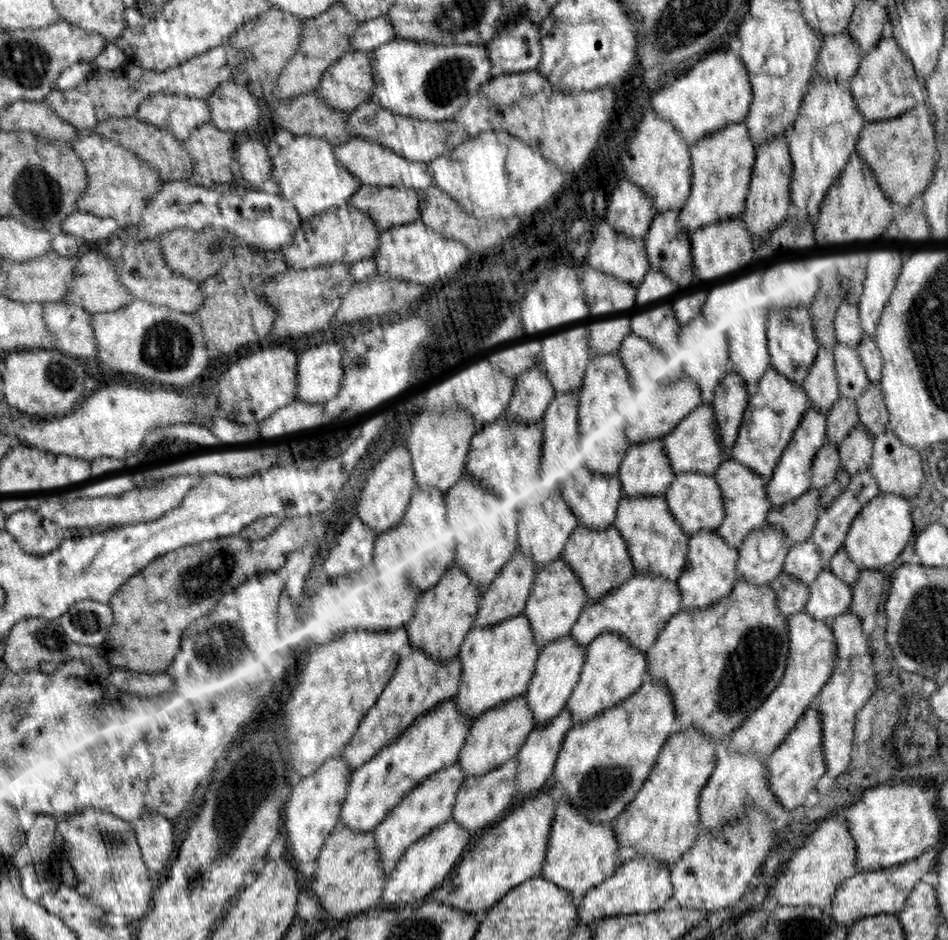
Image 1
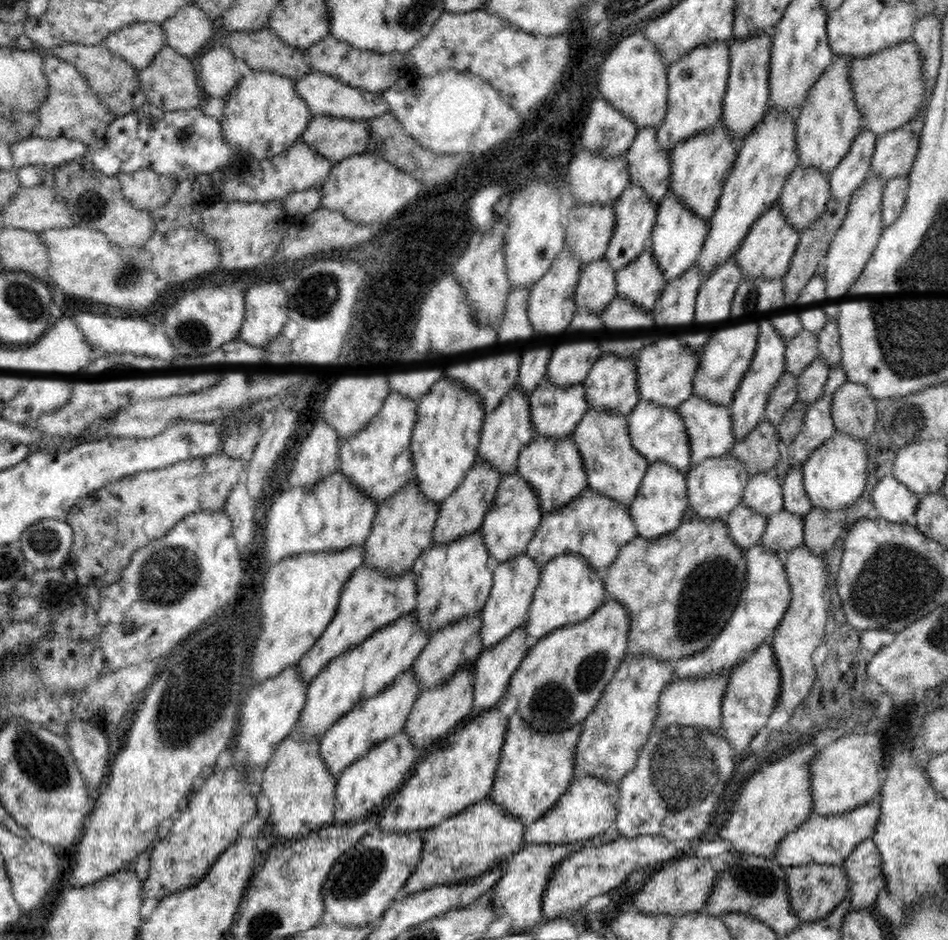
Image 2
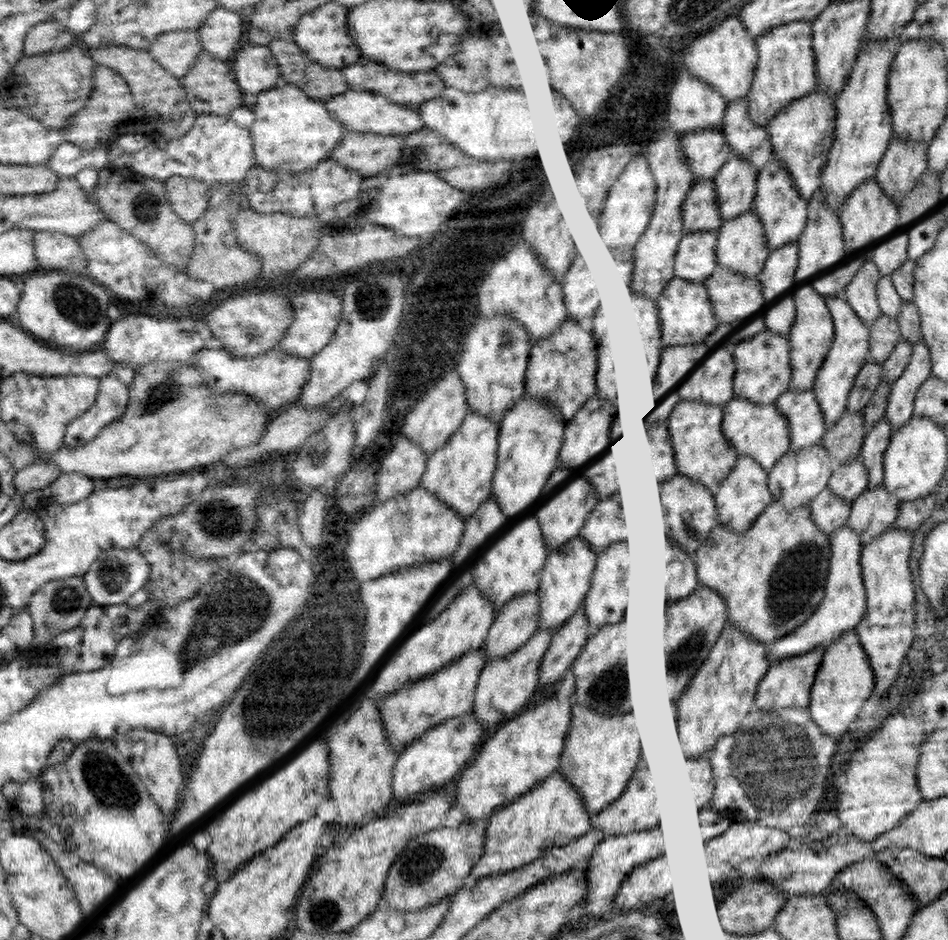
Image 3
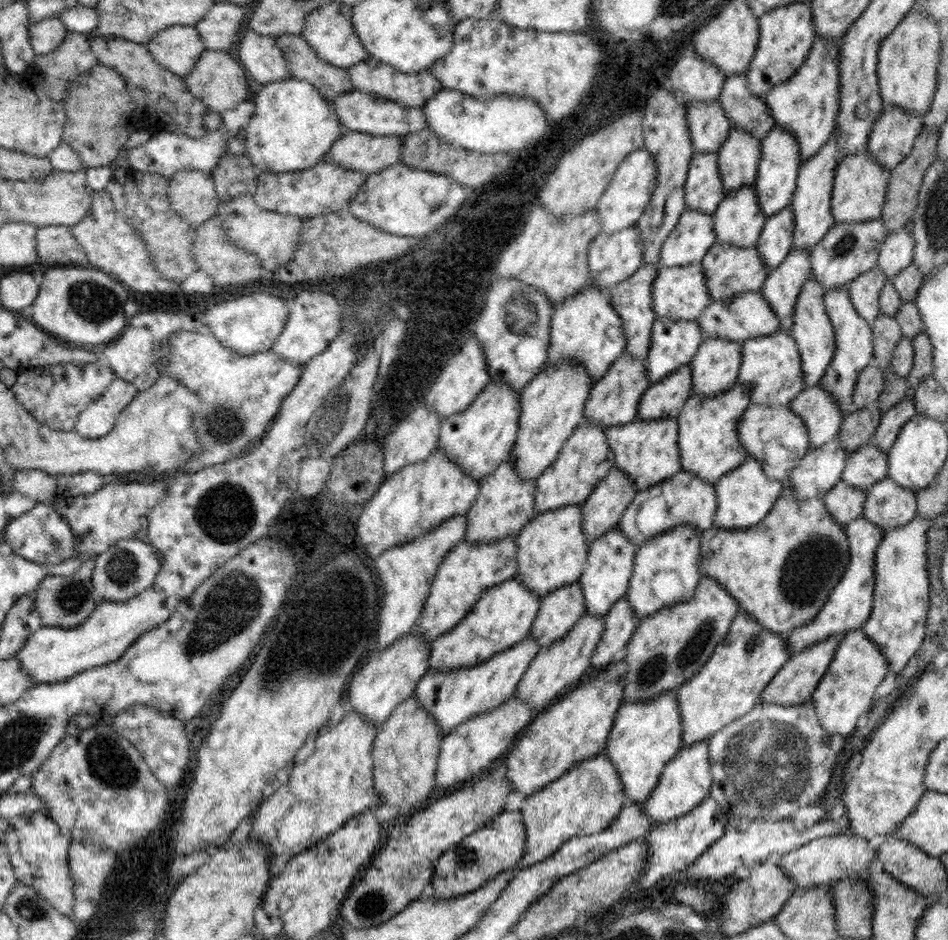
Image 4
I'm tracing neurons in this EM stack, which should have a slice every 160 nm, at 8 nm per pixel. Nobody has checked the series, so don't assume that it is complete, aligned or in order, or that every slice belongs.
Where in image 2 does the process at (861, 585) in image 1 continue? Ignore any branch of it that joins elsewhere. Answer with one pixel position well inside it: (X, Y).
(822, 527)

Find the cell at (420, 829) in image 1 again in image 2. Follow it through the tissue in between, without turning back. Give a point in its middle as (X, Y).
(376, 719)

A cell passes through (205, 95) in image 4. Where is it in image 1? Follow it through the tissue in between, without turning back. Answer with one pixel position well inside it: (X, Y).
(213, 150)

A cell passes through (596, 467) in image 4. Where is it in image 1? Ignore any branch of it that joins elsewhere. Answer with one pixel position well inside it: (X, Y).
(505, 598)

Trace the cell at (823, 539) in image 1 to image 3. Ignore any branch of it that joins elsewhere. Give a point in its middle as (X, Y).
(899, 411)

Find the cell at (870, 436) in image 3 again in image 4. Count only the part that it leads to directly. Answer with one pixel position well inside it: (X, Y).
(889, 429)

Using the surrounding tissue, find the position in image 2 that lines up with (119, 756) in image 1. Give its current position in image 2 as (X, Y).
(56, 682)

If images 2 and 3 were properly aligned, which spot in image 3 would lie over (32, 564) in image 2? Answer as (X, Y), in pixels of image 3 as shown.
(96, 593)

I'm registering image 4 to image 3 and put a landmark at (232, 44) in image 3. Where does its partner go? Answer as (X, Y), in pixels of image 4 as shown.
(248, 37)

